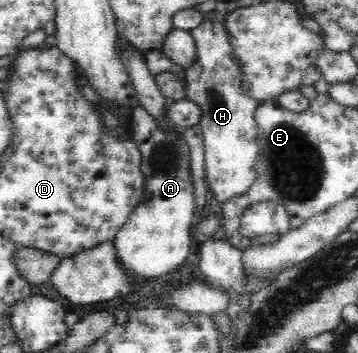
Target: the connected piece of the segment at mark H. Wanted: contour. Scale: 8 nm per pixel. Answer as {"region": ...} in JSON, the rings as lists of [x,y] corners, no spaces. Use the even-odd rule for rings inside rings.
{"region":[[[204,19],[198,28],[191,31],[191,35],[196,43],[196,64],[184,72],[184,88],[187,99],[196,103],[202,110],[200,128],[206,151],[204,154],[205,182],[210,188],[212,196],[216,198],[216,202],[223,205],[246,194],[255,183],[257,177],[255,164],[260,150],[257,144],[257,125],[254,112],[259,104],[240,92],[239,72],[234,64],[234,57],[222,22],[218,22],[218,19],[213,21]]]}

